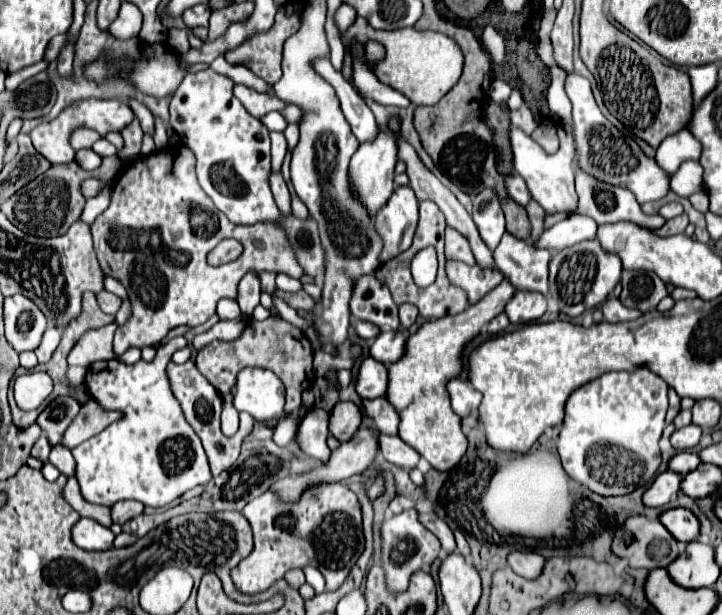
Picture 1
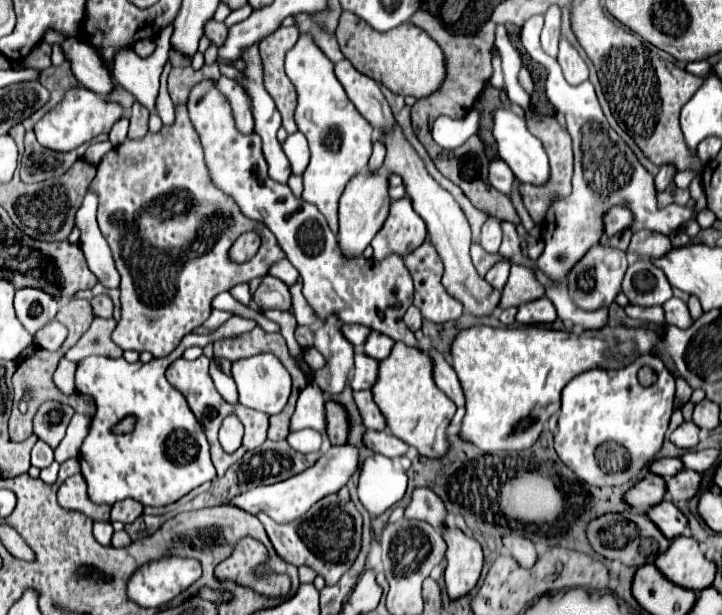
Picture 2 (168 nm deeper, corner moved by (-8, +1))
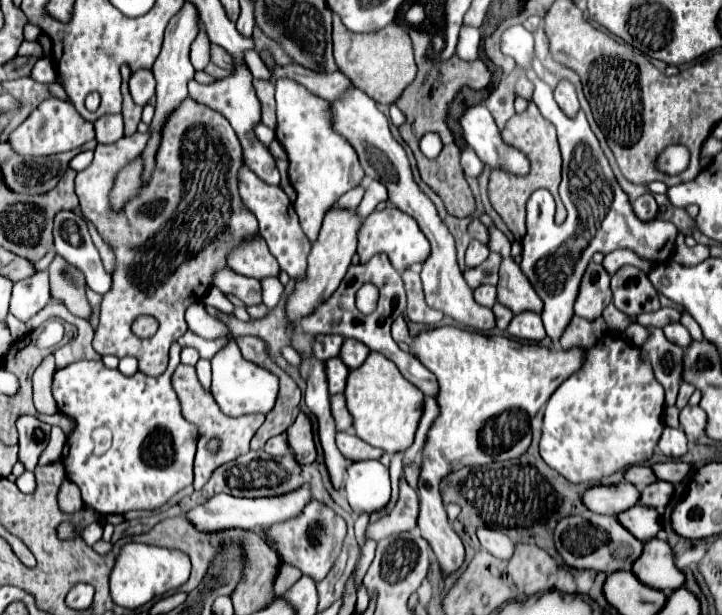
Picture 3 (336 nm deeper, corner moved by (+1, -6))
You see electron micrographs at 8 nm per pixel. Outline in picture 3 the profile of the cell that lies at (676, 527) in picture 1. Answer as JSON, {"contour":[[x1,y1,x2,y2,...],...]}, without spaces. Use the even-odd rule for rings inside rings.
{"contour":[[635,505,633,509,619,513,617,519,621,521,621,525,625,525,625,529,629,529,629,533,633,533,633,537,643,543,653,539,659,531,659,513,651,507]]}

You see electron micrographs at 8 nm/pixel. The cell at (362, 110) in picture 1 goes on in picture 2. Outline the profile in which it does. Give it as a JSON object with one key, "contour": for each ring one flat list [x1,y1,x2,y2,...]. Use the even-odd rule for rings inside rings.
{"contour":[[374,140,374,150,372,150,372,156,370,156,368,168,378,170,382,166,382,162,384,162,384,156,386,156,386,146,382,146,382,142]]}

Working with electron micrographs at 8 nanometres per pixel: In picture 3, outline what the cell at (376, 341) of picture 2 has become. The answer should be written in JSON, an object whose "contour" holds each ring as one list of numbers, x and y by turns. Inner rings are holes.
{"contour":[[345,339,341,345,341,361,345,361,345,365,349,365,349,369,357,369,363,365,363,361,369,355,369,347,361,345,361,341,349,341]]}

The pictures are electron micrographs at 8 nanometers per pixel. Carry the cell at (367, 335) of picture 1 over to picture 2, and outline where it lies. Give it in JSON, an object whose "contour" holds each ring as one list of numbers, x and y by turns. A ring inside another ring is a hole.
{"contour":[[342,324,342,334,354,344,354,346,360,346,366,342,368,334,372,330,366,330,366,326,354,326,354,324]]}

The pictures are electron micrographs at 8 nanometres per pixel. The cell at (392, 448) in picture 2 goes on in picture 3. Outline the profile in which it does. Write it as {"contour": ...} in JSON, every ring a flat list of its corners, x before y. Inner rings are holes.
{"contour":[[337,433,337,447,339,451,351,459,351,461,363,461,363,459,379,459,383,455,381,449,371,447,369,443,361,441,355,433]]}

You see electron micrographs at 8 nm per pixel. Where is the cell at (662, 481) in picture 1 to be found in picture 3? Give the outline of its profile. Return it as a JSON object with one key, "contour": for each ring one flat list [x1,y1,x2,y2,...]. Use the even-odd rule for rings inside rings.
{"contour":[[621,481,613,485,593,485,581,495,581,499,585,501,585,507,593,513,617,515,637,505,639,491,631,483]]}

